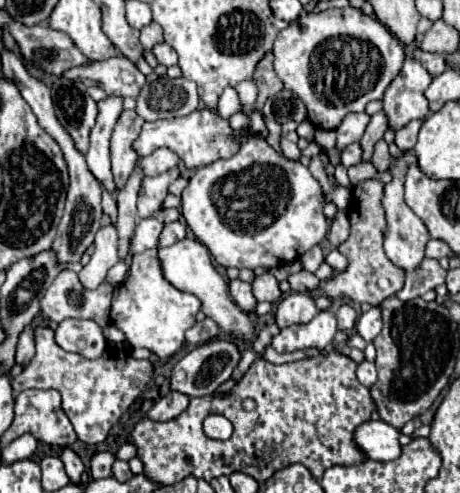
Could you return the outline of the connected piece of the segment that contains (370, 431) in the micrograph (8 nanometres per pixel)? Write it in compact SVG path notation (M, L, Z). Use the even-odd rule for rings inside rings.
M368 420L356 428L354 442L364 452L366 458L376 462L388 462L388 460L396 460L402 452L398 436L400 432L390 424L382 420L376 422Z

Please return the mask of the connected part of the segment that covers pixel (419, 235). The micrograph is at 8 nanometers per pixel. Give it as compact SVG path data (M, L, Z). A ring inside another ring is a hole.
M404 152L402 158L396 158L390 168L390 174L394 180L390 184L386 184L386 188L384 188L384 210L386 210L386 220L388 220L388 230L384 234L384 250L388 252L388 258L404 272L420 266L420 262L424 260L426 242L430 240L430 234L428 234L424 222L404 202L404 174L410 164L416 164L416 156L412 152Z

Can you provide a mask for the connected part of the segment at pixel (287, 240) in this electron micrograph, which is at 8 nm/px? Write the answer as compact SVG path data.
M250 136L232 158L216 160L196 170L182 192L182 216L212 258L228 268L270 268L298 260L312 246L320 244L328 232L324 216L324 192L306 166L276 152L264 138Z

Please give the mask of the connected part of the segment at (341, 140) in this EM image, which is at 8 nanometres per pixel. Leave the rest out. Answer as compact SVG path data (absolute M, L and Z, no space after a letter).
M354 112L348 114L344 118L344 122L336 128L336 134L338 134L336 148L342 150L342 148L346 148L352 142L360 142L360 138L362 138L368 122L370 122L370 116L364 114L364 112L362 114L354 114Z

